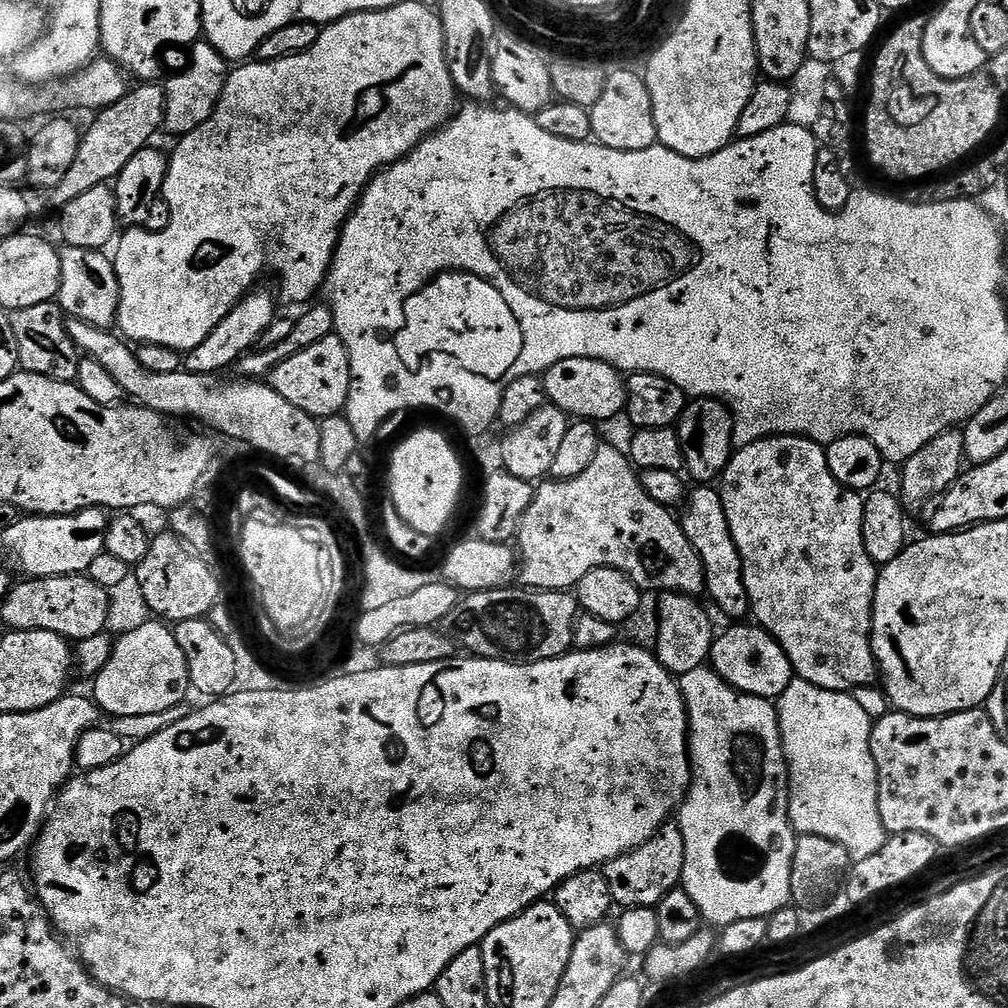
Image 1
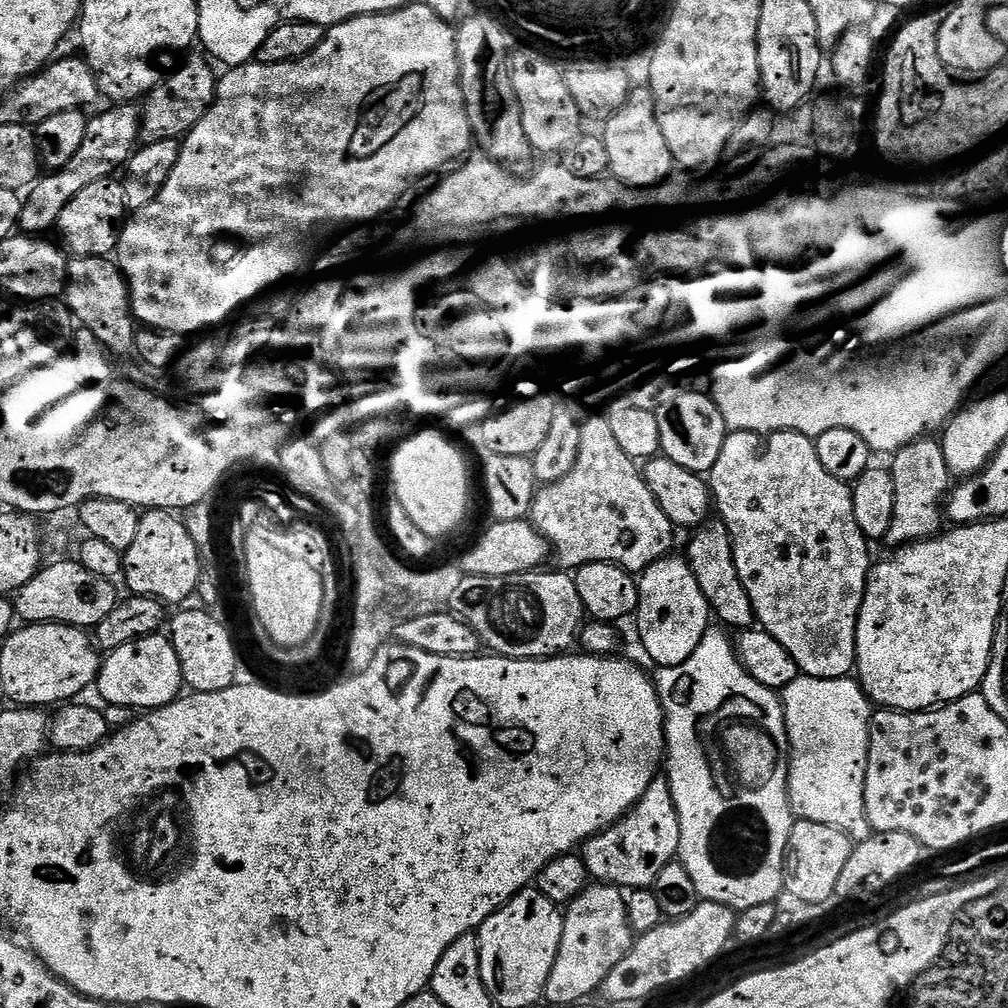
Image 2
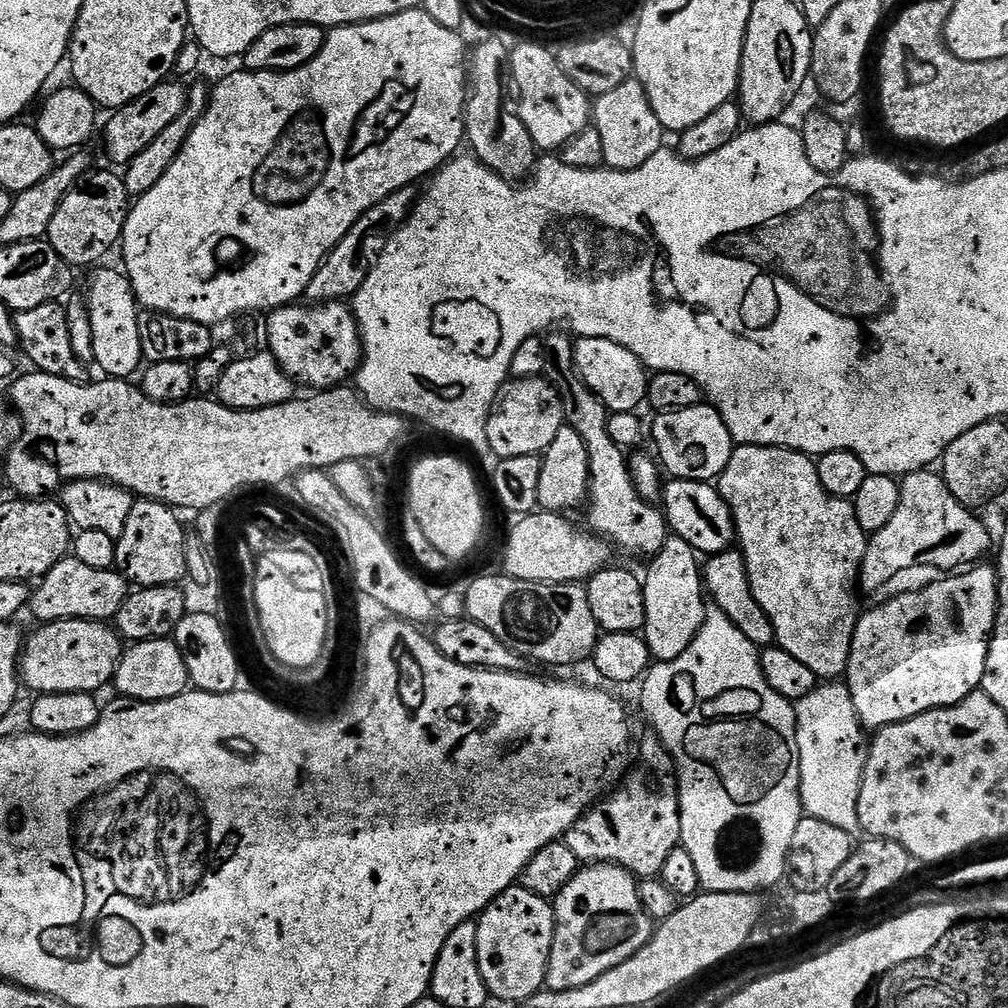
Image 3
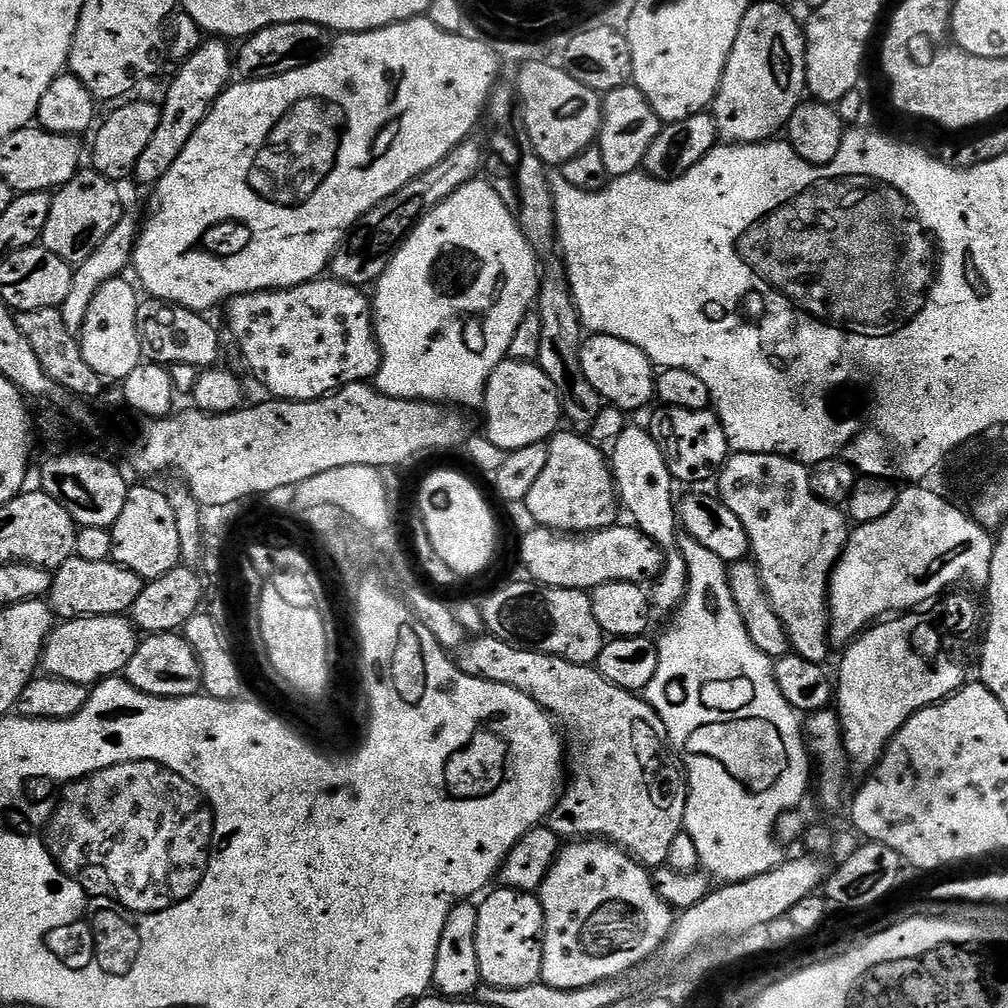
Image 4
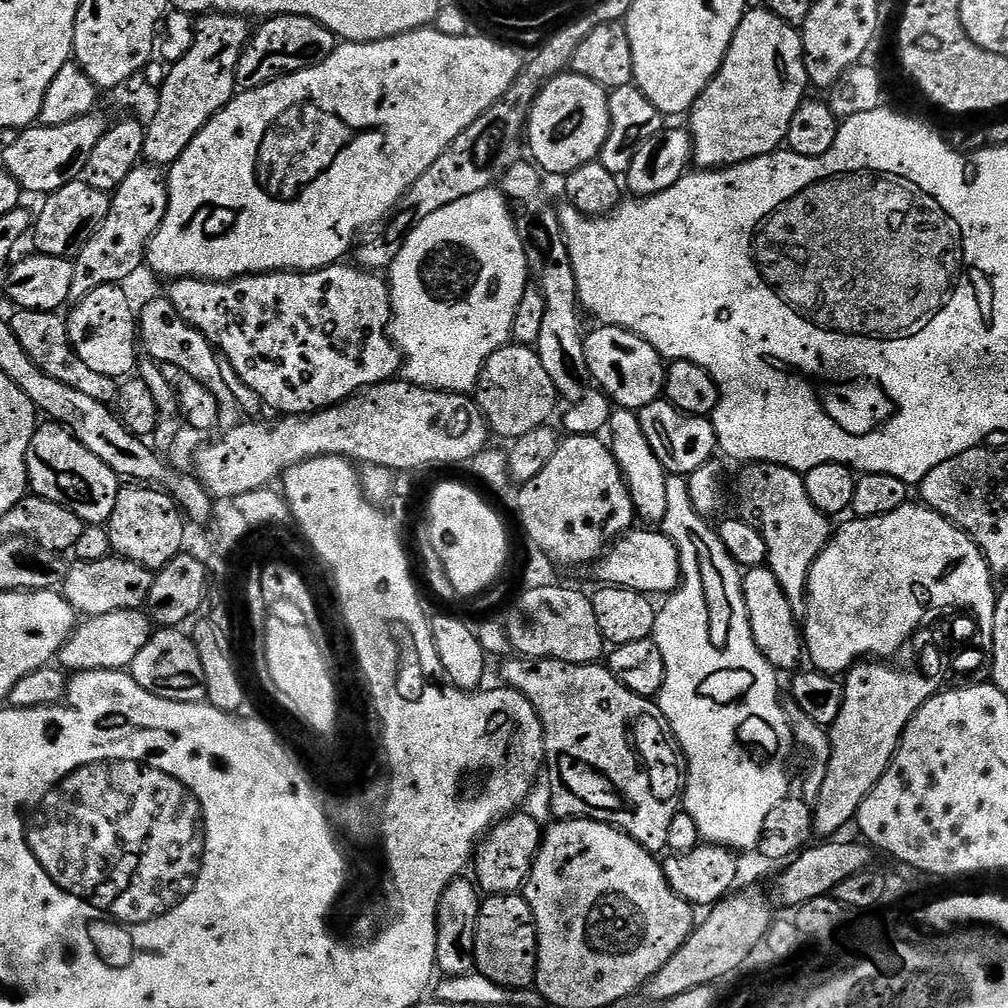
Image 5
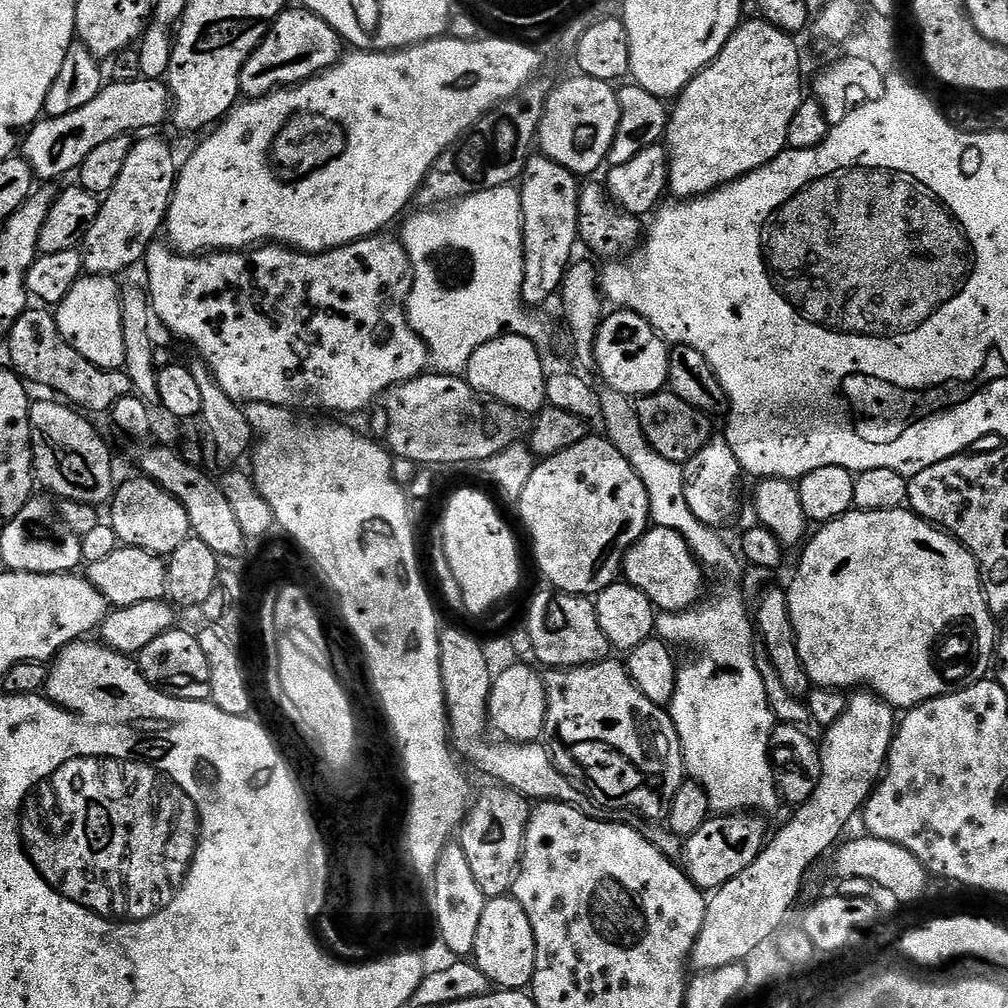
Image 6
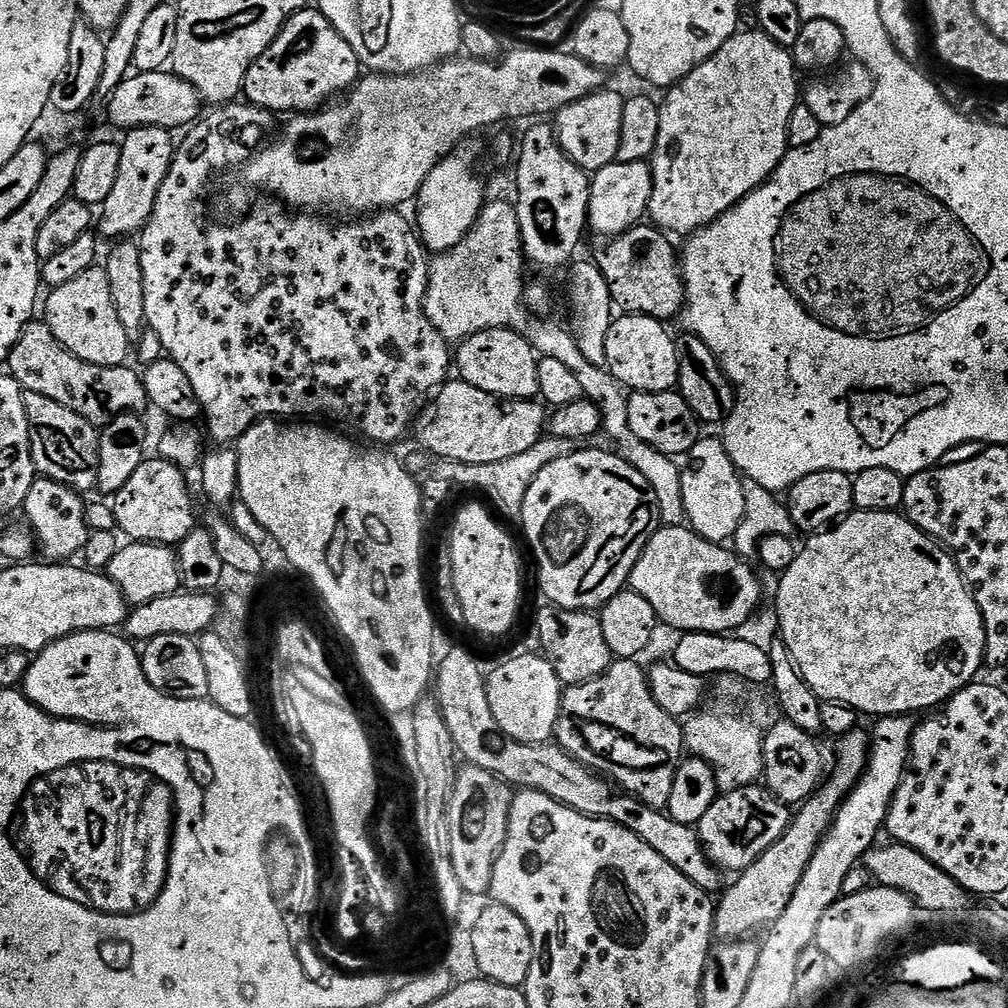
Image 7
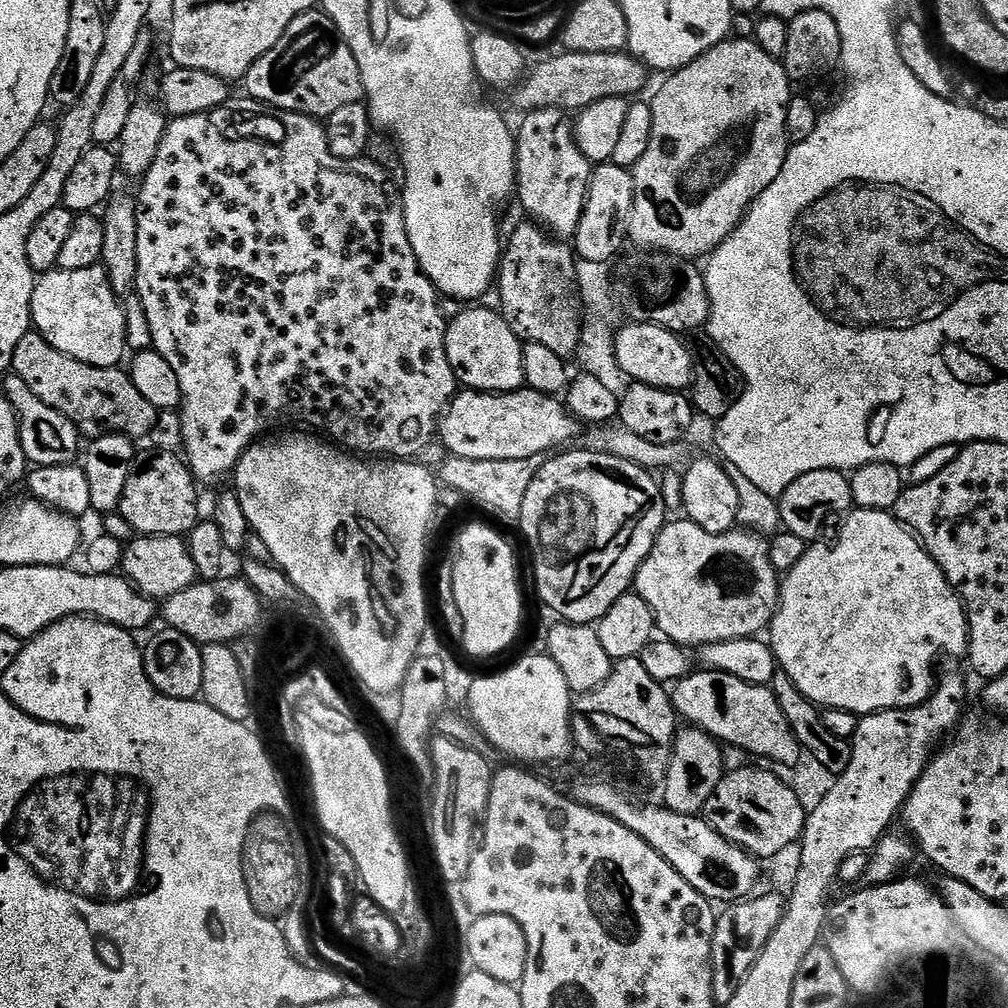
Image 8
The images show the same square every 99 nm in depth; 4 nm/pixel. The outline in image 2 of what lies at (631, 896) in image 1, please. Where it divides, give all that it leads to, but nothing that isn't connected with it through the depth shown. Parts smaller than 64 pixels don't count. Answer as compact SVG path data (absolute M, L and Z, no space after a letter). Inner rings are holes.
M658 778L649 786L641 802L620 823L613 825L599 836L593 836L583 845L582 855L588 867L589 877L593 881L610 884L613 888L621 890L635 890L637 888L651 889L658 876L662 874L662 870L666 870L666 866L677 859L679 851L680 819L676 803L667 779Z

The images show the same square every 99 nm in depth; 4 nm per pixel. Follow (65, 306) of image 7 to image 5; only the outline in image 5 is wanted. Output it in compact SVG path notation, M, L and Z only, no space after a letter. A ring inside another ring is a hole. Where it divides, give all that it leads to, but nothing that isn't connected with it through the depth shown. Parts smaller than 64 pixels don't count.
M114 284L102 286L79 301L73 307L76 309L66 316L70 342L78 358L82 358L86 366L98 370L98 374L113 378L131 377L138 368L138 316L134 308L132 312L132 304L124 290Z

